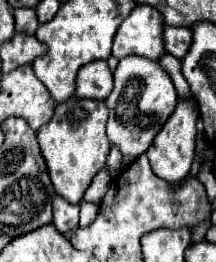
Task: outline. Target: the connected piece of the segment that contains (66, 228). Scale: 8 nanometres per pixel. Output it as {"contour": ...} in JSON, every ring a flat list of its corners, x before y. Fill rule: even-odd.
{"contour":[[56,196,54,198,54,220,52,220,52,224,62,234,68,234,68,232,78,228,78,212,80,212,80,204,70,204,62,196]]}

